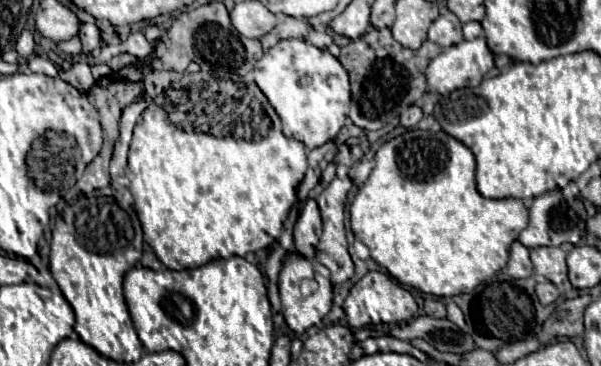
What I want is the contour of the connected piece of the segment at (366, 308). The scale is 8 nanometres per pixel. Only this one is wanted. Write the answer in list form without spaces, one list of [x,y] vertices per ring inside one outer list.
[[[369,271],[355,287],[351,288],[347,298],[357,299],[345,300],[343,304],[348,326],[353,329],[360,329],[368,324],[405,323],[417,315],[417,303],[413,295],[381,271]]]

